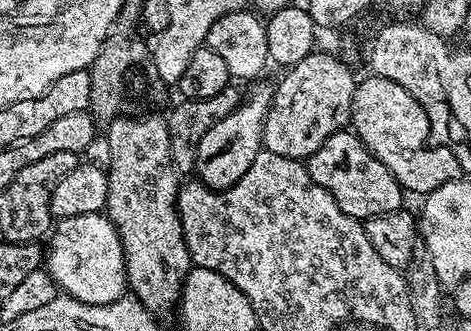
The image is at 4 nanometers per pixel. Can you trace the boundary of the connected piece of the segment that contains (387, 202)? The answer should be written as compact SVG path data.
M342 131L327 138L323 147L307 158L307 168L311 179L330 193L347 215L368 219L402 208L401 184L352 131Z

